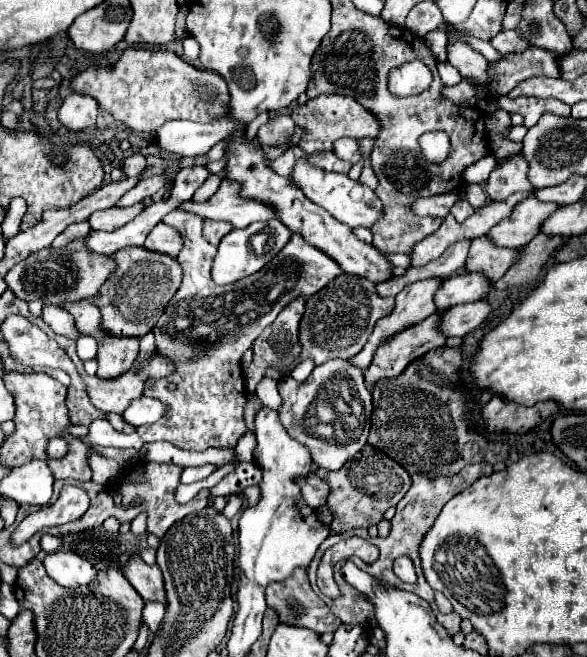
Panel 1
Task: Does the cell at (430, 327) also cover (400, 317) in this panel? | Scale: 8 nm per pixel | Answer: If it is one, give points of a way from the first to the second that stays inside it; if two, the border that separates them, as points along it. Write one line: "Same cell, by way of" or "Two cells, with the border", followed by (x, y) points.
Two cells, with the border (376, 349), (389, 336), (395, 336), (402, 329), (411, 328), (412, 325), (419, 324), (426, 317), (432, 316), (437, 309)

